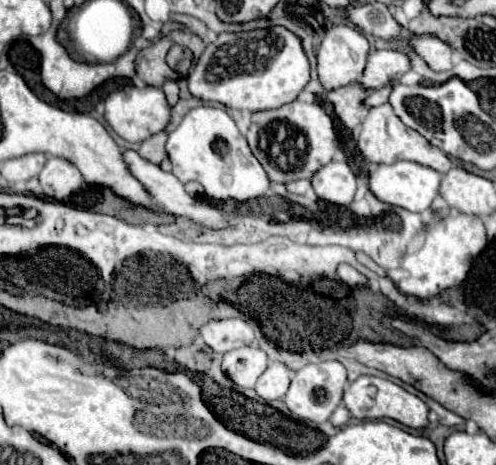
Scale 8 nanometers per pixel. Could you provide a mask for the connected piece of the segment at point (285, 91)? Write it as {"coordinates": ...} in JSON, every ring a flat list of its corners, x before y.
{"coordinates":[[281,25,241,33,221,33,205,47,201,59,187,77,193,97,207,101,203,105,225,109,237,127,251,127,251,115,255,111,277,109,295,101,309,79,311,69,301,37]]}

